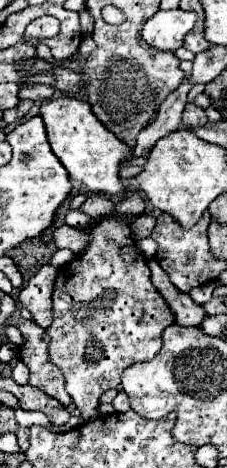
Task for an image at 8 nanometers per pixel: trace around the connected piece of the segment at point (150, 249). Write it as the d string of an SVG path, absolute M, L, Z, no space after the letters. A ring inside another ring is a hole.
M145 237L145 239L139 239L139 241L137 241L137 249L139 249L141 255L145 255L147 259L151 259L151 257L155 257L155 253L157 253L157 243L155 243L155 239Z

